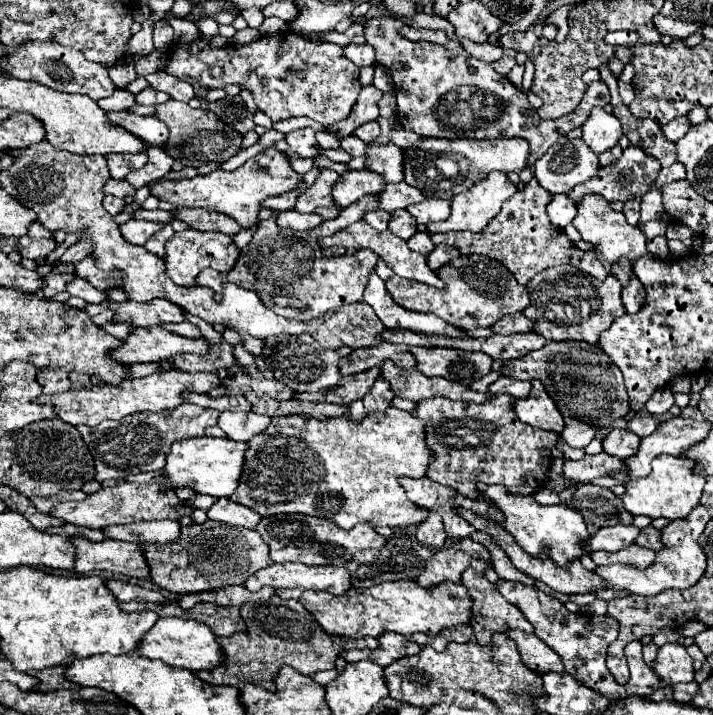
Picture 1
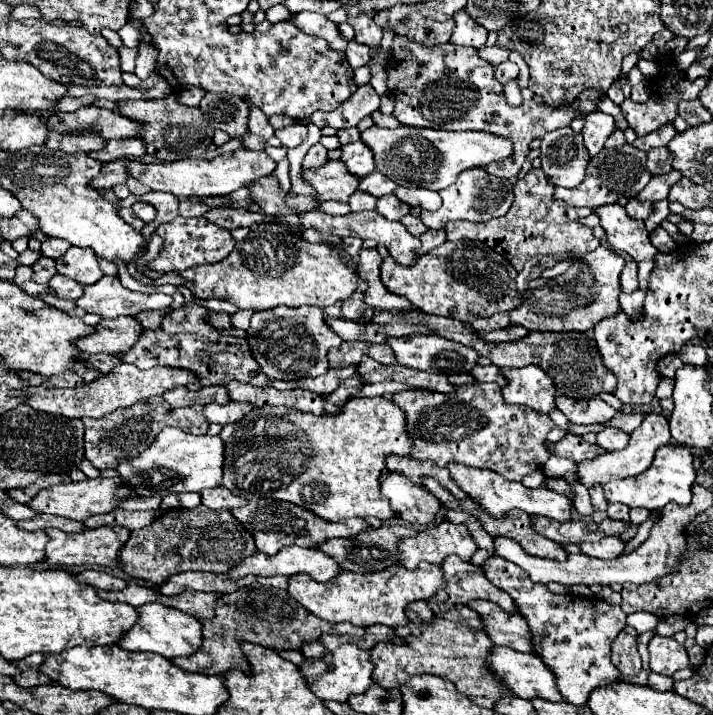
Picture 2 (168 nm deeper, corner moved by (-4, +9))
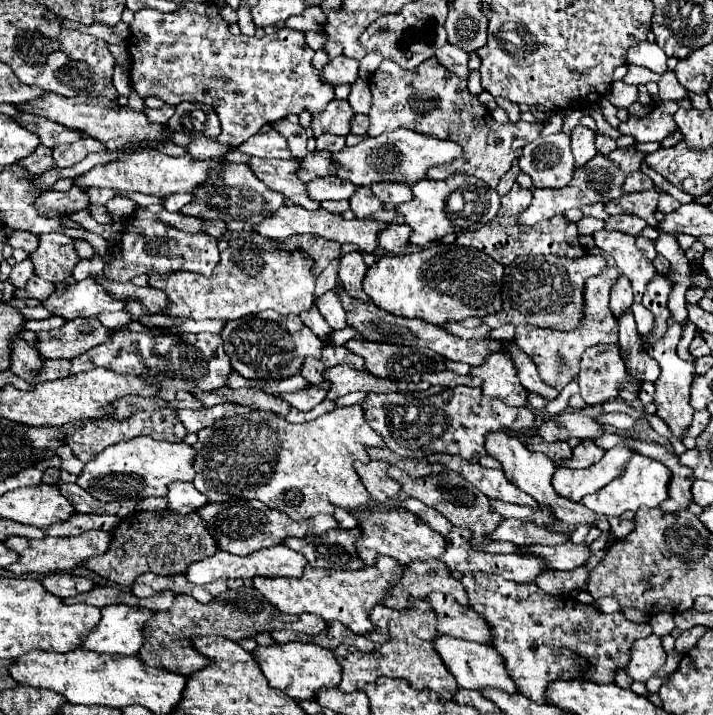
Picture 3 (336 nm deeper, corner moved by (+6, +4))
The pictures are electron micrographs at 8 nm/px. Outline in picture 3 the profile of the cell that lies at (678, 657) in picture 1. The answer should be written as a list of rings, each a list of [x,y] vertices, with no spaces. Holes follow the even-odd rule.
[[[650,635],[646,639],[638,639],[630,647],[630,663],[626,665],[626,673],[634,681],[646,683],[666,661],[666,653],[662,649],[660,637]]]

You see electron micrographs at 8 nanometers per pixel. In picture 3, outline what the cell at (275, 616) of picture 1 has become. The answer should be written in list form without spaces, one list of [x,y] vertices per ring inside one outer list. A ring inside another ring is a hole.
[[[242,587],[242,589],[228,589],[220,597],[212,599],[208,605],[198,603],[190,595],[176,595],[170,609],[156,613],[150,617],[150,623],[144,627],[146,641],[142,645],[142,651],[138,651],[138,657],[150,665],[160,667],[172,673],[182,673],[184,677],[190,673],[196,673],[198,669],[206,667],[210,659],[202,657],[198,651],[192,649],[190,637],[194,635],[220,635],[232,641],[254,637],[258,631],[274,631],[274,629],[292,629],[306,635],[318,635],[326,629],[324,619],[320,615],[286,615],[280,613],[276,607],[272,607],[268,601],[262,599],[254,587]]]

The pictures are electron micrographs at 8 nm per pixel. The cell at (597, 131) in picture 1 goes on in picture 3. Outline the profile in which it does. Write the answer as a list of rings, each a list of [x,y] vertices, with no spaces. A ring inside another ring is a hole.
[[[578,125],[570,137],[572,137],[572,153],[576,159],[576,167],[582,167],[586,161],[590,161],[596,155],[596,147],[594,147],[596,133]]]

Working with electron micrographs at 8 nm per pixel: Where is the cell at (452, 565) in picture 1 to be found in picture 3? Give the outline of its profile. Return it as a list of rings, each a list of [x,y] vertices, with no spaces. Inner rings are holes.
[[[370,507],[354,513],[354,517],[358,519],[358,527],[362,531],[362,537],[356,539],[356,551],[358,551],[358,557],[364,561],[364,565],[374,565],[378,553],[398,559],[400,565],[408,565],[412,561],[440,557],[446,547],[446,539],[440,533],[434,533],[424,523],[420,523],[410,511],[400,507],[396,509]]]

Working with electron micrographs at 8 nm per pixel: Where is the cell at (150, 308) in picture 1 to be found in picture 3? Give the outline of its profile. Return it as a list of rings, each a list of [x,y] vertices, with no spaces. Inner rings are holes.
[[[92,277],[78,283],[54,283],[54,291],[48,299],[40,301],[50,313],[68,319],[94,317],[104,311],[122,311],[124,299],[114,299]]]

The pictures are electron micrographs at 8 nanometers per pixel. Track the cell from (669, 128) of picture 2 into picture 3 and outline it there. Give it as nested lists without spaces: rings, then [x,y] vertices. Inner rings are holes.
[[[624,147],[624,149],[614,149],[612,153],[606,155],[610,161],[614,161],[616,165],[620,165],[620,169],[624,171],[626,177],[630,177],[636,169],[640,169],[640,161],[644,159],[644,153],[636,151],[636,147]]]

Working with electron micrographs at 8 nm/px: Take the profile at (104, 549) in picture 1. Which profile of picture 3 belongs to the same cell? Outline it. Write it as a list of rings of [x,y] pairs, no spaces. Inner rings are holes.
[[[84,531],[78,537],[44,537],[44,539],[26,539],[26,537],[8,537],[6,547],[18,553],[18,561],[10,567],[4,567],[6,571],[12,571],[14,575],[28,575],[28,573],[58,573],[58,571],[72,571],[78,565],[82,565],[84,559],[92,555],[102,555],[112,537],[106,531]]]

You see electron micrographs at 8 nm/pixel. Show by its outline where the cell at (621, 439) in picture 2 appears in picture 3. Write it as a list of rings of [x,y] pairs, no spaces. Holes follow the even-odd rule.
[[[584,439],[580,441],[578,447],[572,449],[572,457],[566,459],[564,463],[562,461],[554,461],[556,467],[564,465],[564,467],[572,467],[572,469],[584,469],[584,467],[590,467],[594,463],[598,463],[602,459],[602,449],[598,449],[590,439]]]

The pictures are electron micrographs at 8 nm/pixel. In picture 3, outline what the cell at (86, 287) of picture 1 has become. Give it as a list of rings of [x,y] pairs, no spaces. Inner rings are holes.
[[[34,275],[34,277],[28,279],[26,287],[22,287],[22,289],[18,289],[14,293],[14,299],[38,299],[38,301],[42,301],[52,291],[54,291],[54,285],[50,281],[44,281],[44,279],[40,279],[40,277]]]

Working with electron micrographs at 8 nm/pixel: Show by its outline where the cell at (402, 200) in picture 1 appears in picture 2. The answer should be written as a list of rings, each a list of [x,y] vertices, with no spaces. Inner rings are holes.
[[[372,172],[372,174],[364,176],[364,178],[360,178],[360,190],[368,192],[368,194],[372,194],[376,198],[382,198],[384,194],[394,194],[396,186],[398,186],[396,182],[392,182],[390,178],[386,178],[380,172]]]

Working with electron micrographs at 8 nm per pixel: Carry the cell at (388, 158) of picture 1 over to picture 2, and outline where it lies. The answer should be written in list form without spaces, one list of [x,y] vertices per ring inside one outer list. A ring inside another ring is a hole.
[[[360,140],[342,146],[342,162],[346,162],[348,170],[360,178],[364,174],[372,174],[376,170],[372,150],[368,150],[368,146],[364,146],[364,142],[360,142]]]

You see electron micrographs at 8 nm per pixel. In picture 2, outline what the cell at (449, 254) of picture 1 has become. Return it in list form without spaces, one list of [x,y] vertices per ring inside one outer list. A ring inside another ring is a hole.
[[[440,228],[440,230],[426,230],[424,236],[420,236],[422,240],[422,248],[420,248],[420,254],[426,254],[428,250],[434,250],[436,246],[442,246],[446,242],[446,232]]]

